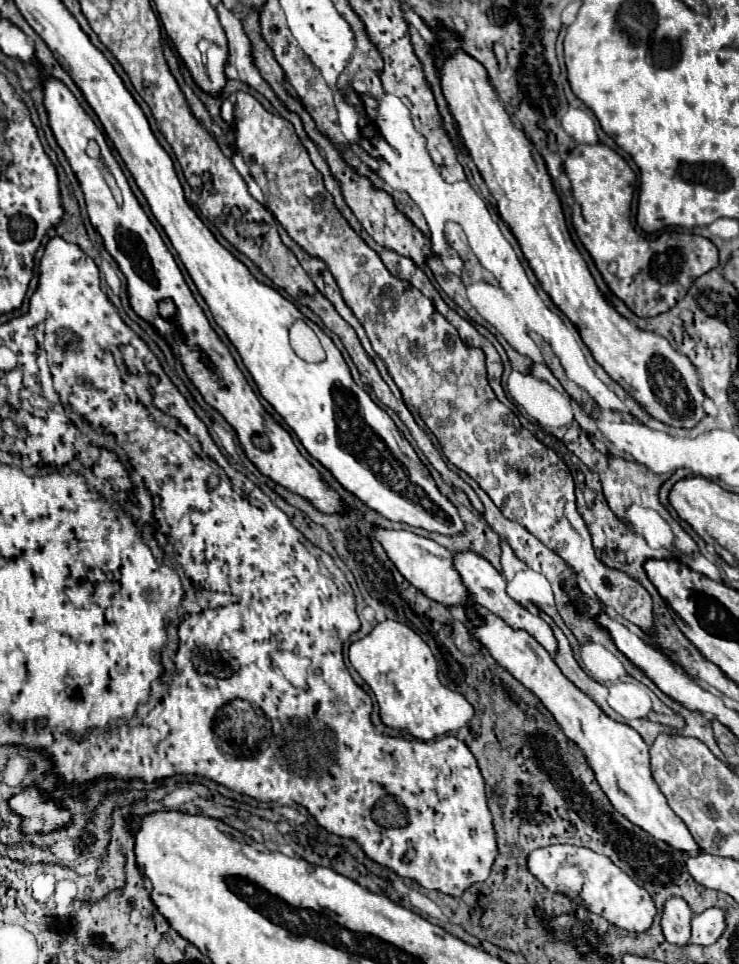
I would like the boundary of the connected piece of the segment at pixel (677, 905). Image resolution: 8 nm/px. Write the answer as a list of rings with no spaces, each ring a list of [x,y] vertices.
[[[669,897],[661,911],[661,927],[667,941],[685,945],[691,937],[691,909],[681,897]]]

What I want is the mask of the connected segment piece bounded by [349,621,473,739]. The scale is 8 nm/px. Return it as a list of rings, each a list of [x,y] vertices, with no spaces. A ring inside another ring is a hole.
[[[383,621],[375,625],[367,637],[351,643],[349,661],[373,691],[383,725],[391,729],[403,729],[417,739],[433,739],[461,729],[473,717],[471,703],[461,693],[441,685],[437,661],[427,643],[403,623]]]

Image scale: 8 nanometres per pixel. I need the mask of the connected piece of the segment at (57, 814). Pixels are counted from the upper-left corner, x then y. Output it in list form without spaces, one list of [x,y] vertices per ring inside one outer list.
[[[27,787],[13,797],[9,797],[9,807],[15,815],[21,817],[19,831],[23,835],[33,833],[51,833],[61,827],[67,827],[71,823],[71,813],[63,809],[63,805],[57,799],[47,797],[37,787]]]

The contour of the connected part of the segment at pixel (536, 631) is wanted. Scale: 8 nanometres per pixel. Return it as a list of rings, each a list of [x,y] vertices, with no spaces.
[[[467,549],[467,551],[455,551],[453,553],[453,567],[457,569],[459,577],[461,577],[461,583],[465,585],[465,589],[471,593],[471,597],[483,605],[485,609],[489,609],[491,613],[499,615],[507,625],[511,625],[513,629],[523,629],[527,631],[531,637],[535,637],[551,655],[557,651],[557,641],[553,637],[553,631],[551,627],[539,617],[539,615],[533,615],[529,613],[525,607],[521,607],[519,603],[515,603],[509,595],[507,595],[507,583],[505,583],[505,577],[481,555],[477,555],[475,551]]]

